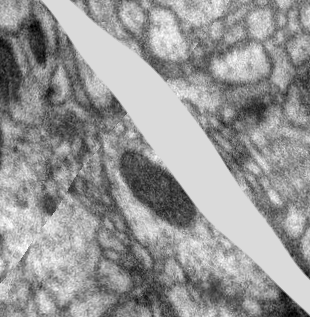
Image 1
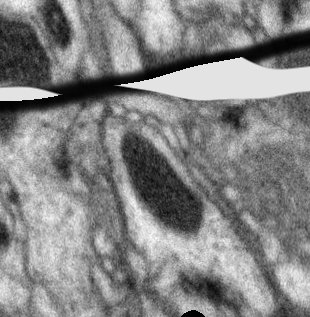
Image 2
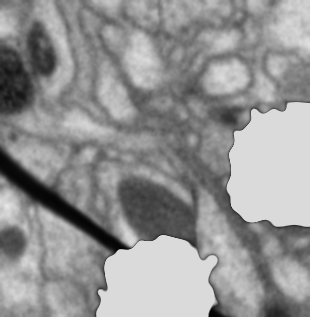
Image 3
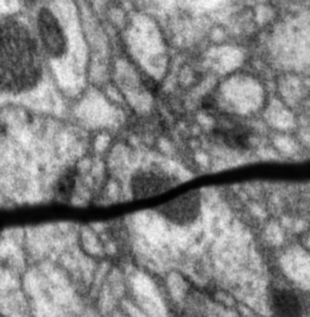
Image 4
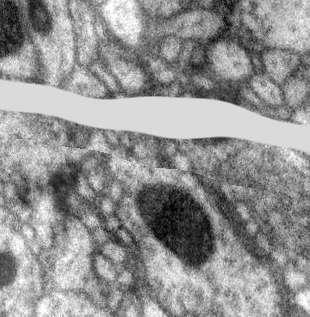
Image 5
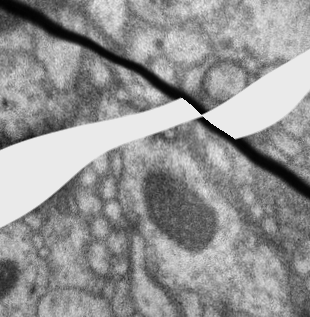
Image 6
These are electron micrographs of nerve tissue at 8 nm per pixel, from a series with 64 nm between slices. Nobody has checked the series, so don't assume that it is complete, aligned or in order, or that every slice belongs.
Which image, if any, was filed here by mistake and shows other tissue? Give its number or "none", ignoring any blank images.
none

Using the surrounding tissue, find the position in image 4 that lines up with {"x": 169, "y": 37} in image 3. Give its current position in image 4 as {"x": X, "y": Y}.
{"x": 181, "y": 52}

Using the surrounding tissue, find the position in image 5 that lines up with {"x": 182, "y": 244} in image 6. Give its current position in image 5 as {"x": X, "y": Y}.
{"x": 179, "y": 260}

